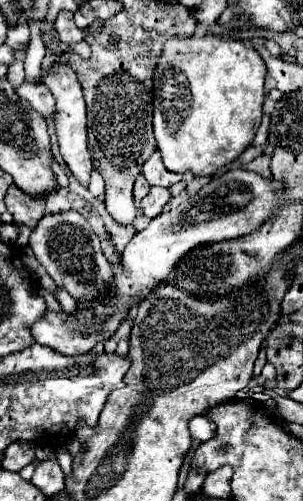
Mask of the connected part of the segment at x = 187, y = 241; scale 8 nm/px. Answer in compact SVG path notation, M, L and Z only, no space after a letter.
M243 168L225 172L205 184L191 200L181 202L177 208L161 212L149 222L149 226L137 232L121 254L121 268L113 274L113 286L109 286L109 302L89 302L93 308L77 308L75 314L47 310L33 326L31 336L37 344L49 346L63 356L77 356L91 352L97 342L113 338L123 316L141 300L145 292L165 282L177 262L197 246L215 244L221 240L241 238L257 230L273 212L279 200L285 198L281 182L265 180Z

